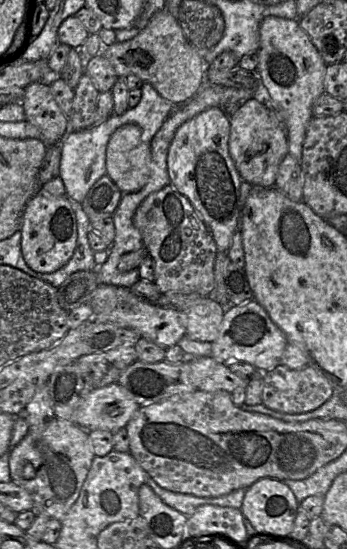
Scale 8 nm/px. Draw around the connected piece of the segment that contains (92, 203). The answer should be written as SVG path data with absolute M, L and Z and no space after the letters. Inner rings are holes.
M105 174L91 186L82 201L82 207L89 219L99 215L113 215L122 196L121 190Z

